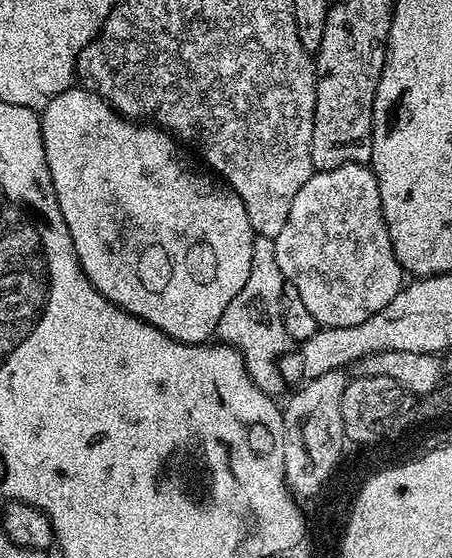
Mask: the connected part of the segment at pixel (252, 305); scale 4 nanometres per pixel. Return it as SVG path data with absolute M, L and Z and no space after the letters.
M256 236L253 243L253 263L245 287L233 295L219 320L217 337L220 342L232 345L243 357L247 373L261 387L261 391L279 395L285 389L285 378L279 371L278 360L292 348L291 337L285 331L283 308L279 306L284 287L281 267L277 267L275 238Z

